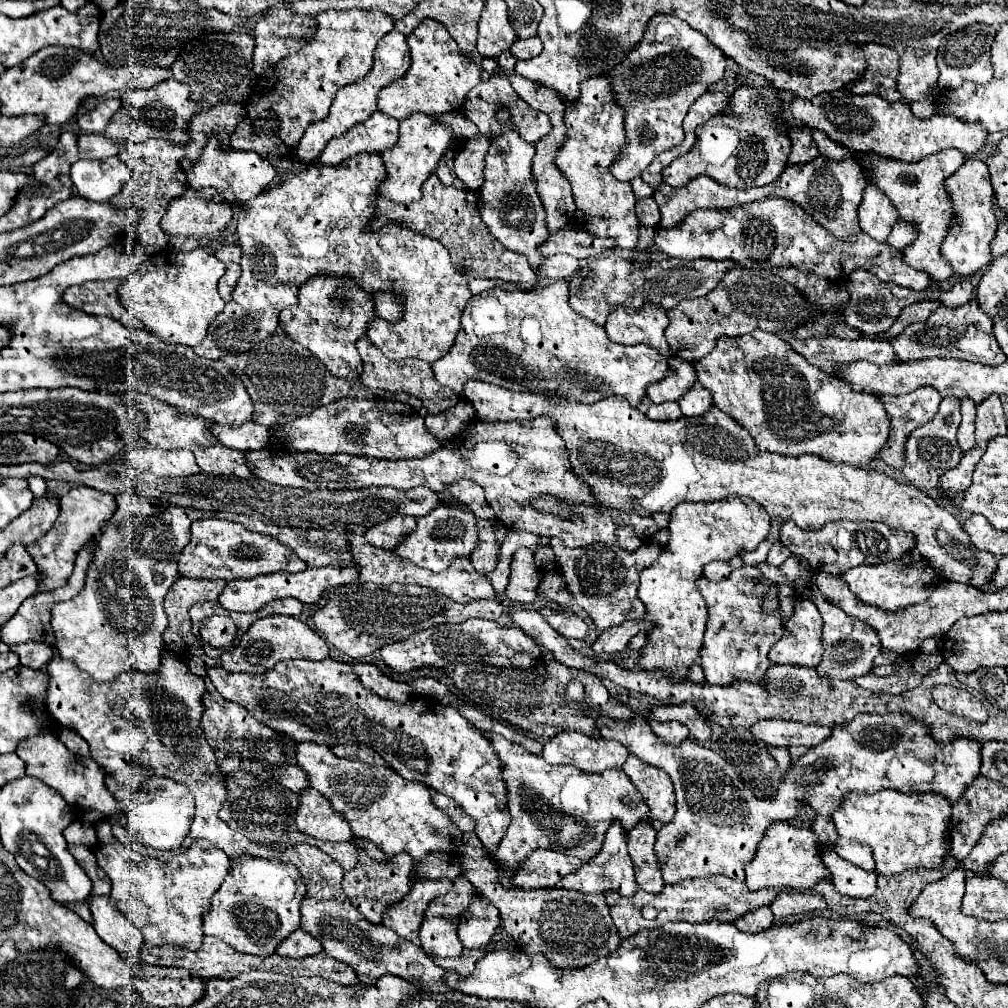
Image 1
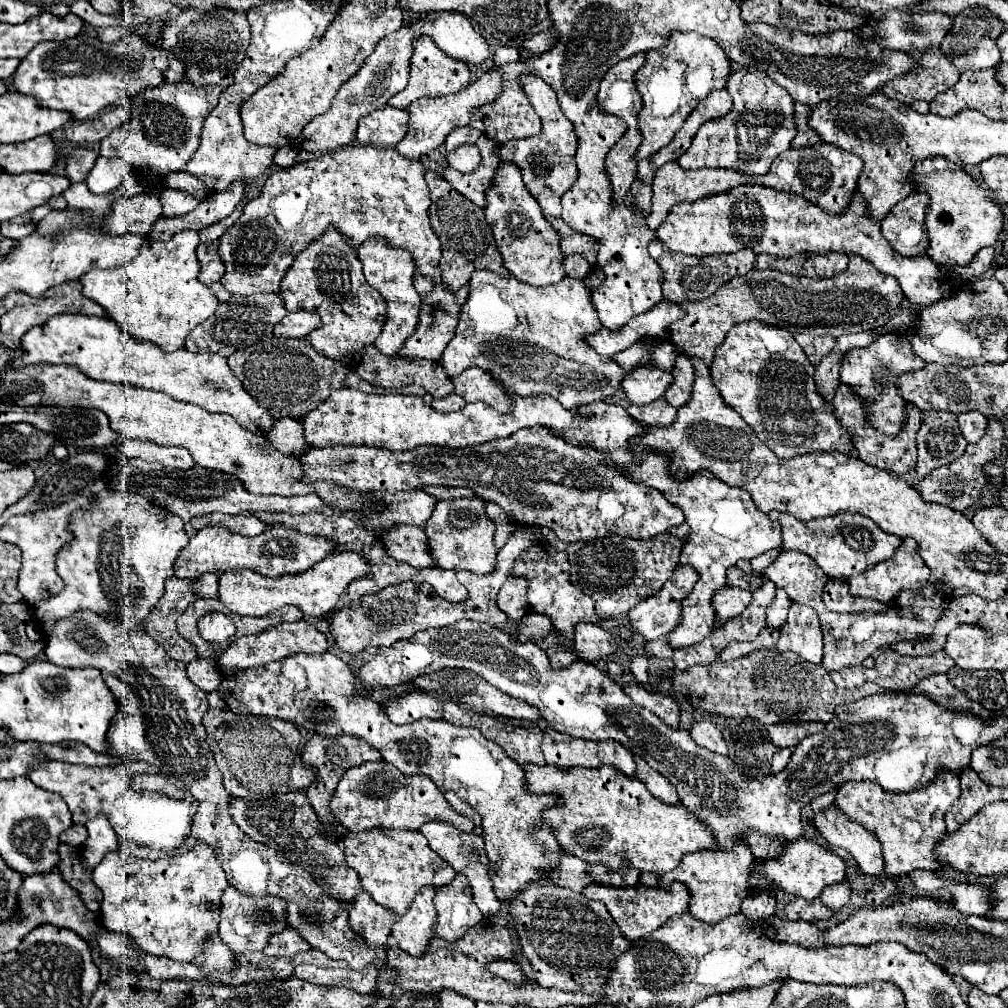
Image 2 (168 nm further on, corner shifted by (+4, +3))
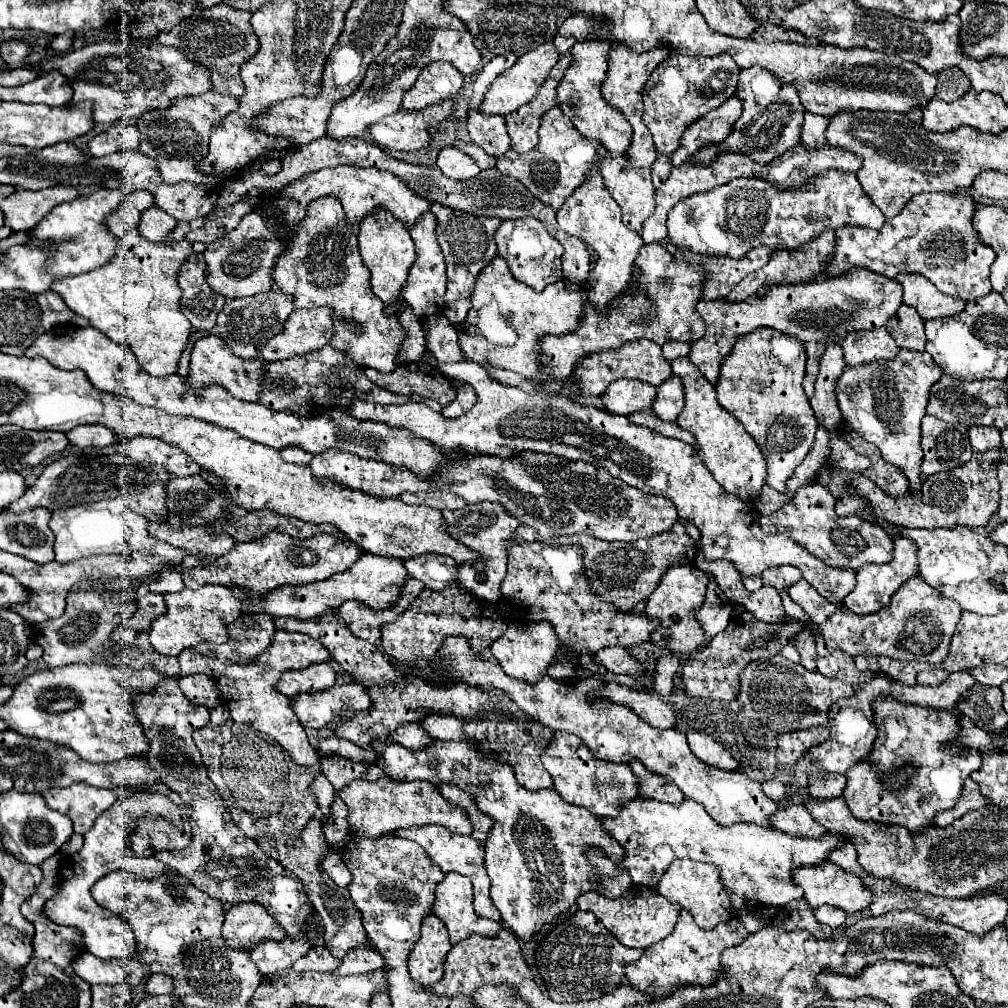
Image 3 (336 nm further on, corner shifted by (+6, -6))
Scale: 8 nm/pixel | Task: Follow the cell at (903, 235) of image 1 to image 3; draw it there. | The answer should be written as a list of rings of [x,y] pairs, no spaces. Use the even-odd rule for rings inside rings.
[[[953,193],[913,195],[909,199],[909,203],[903,207],[903,211],[897,217],[887,219],[883,229],[879,229],[879,231],[873,231],[867,227],[851,227],[851,225],[837,229],[833,259],[827,261],[825,273],[827,273],[827,277],[839,277],[839,275],[845,275],[851,267],[863,267],[877,275],[889,277],[889,279],[895,279],[901,273],[919,273],[919,275],[927,277],[941,293],[961,297],[965,301],[985,297],[991,291],[989,269],[991,269],[997,253],[977,237],[977,231],[971,225],[975,209],[977,209],[977,203],[967,195],[953,195]]]

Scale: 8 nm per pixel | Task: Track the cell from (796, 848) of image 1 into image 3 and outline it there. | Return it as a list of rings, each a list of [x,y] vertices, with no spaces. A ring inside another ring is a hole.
[[[821,863],[817,867],[799,867],[793,871],[793,879],[797,879],[797,885],[805,891],[805,901],[811,909],[817,909],[821,905],[833,905],[843,909],[847,915],[859,913],[863,909],[869,909],[873,903],[873,891],[863,883],[861,877],[843,871],[835,863]]]

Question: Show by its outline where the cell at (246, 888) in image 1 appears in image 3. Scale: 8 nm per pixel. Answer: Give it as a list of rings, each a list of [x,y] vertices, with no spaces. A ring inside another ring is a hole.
[[[239,903],[225,915],[223,937],[229,947],[251,949],[265,937],[281,941],[287,933],[259,903]]]

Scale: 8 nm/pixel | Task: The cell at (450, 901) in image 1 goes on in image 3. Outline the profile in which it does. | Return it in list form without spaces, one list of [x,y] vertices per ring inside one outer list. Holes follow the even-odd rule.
[[[447,873],[435,889],[433,913],[443,921],[449,931],[451,943],[461,943],[469,935],[497,937],[501,925],[477,917],[473,911],[473,887],[469,877],[459,873]]]

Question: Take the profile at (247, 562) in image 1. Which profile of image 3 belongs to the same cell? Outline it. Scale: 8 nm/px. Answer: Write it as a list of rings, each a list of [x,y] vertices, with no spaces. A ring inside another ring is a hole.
[[[275,531],[249,543],[237,543],[227,555],[209,565],[197,565],[183,571],[183,583],[189,589],[199,589],[207,583],[215,583],[223,587],[245,587],[253,593],[269,593],[283,585],[307,585],[313,581],[323,581],[333,573],[347,571],[361,553],[361,547],[351,539],[317,533],[301,541]]]

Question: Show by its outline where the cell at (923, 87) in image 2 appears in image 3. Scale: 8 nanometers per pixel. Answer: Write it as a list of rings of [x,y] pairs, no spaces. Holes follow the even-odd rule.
[[[949,67],[949,69],[941,71],[937,77],[939,77],[939,83],[937,83],[935,97],[943,99],[943,101],[957,101],[971,89],[969,79],[965,79],[965,75],[961,75],[961,71],[957,71],[957,67]]]

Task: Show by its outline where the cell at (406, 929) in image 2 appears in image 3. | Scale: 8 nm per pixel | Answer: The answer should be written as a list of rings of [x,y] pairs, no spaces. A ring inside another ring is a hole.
[[[431,913],[421,925],[421,937],[409,953],[409,973],[421,985],[441,981],[445,957],[451,951],[445,925]]]

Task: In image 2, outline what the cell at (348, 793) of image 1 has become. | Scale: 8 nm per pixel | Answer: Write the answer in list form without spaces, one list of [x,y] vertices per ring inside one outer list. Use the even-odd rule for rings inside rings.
[[[383,760],[349,768],[339,778],[337,788],[333,790],[333,796],[329,800],[329,810],[351,832],[363,832],[371,828],[397,828],[397,830],[419,832],[423,824],[433,820],[447,822],[463,832],[473,830],[471,818],[451,810],[447,800],[443,798],[443,792],[431,782],[431,778],[423,774],[405,776],[395,766]]]

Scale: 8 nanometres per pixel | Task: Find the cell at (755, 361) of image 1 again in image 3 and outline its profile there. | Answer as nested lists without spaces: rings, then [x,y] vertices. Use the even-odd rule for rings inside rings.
[[[755,329],[735,341],[733,351],[721,365],[721,375],[715,385],[721,407],[739,419],[747,433],[757,439],[767,461],[765,483],[779,493],[787,491],[785,483],[811,451],[817,431],[817,419],[801,387],[805,361],[805,345],[797,337],[777,329]]]

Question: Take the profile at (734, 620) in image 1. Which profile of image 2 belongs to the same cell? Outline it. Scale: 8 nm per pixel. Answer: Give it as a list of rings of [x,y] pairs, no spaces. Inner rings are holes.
[[[725,586],[723,590],[717,590],[711,600],[711,604],[715,608],[715,628],[721,628],[735,614],[741,614],[749,602],[751,602],[749,590],[733,588],[733,586]]]

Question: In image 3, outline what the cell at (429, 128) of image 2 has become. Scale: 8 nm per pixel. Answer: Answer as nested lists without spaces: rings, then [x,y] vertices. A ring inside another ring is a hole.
[[[551,41],[541,43],[533,51],[525,53],[523,57],[519,57],[519,61],[509,71],[505,71],[505,75],[499,75],[493,81],[493,87],[489,87],[489,95],[485,95],[485,103],[481,105],[481,111],[485,111],[485,115],[489,115],[489,113],[491,115],[509,115],[517,107],[529,103],[537,95],[539,87],[545,83],[551,67],[557,61],[559,61],[559,51],[555,49],[555,45]]]

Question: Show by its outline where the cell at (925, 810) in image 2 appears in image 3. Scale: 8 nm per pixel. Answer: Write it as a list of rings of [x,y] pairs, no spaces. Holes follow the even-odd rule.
[[[879,695],[871,707],[873,721],[877,725],[877,739],[869,759],[861,759],[861,763],[847,771],[843,797],[857,819],[901,825],[913,833],[921,831],[921,827],[929,827],[933,823],[937,813],[947,811],[957,803],[965,779],[981,767],[981,751],[967,749],[951,753],[947,749],[961,733],[959,717],[949,709],[907,705],[891,695]],[[901,767],[913,767],[915,771],[911,771],[905,787],[891,791],[881,779],[885,777],[885,771],[897,771]],[[937,773],[941,773],[941,779]]]

